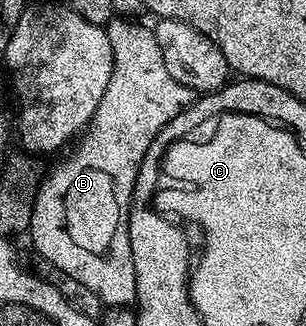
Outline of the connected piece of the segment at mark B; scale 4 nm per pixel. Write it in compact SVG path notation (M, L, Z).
M115 18L105 25L114 54L108 90L104 90L104 98L100 98L96 114L77 141L78 149L63 164L56 165L46 181L37 185L38 193L34 196L34 209L28 229L28 237L30 236L42 260L52 262L56 270L64 270L64 274L88 286L88 290L92 290L92 294L96 294L103 305L115 308L133 305L138 298L132 246L128 238L132 215L130 203L134 200L138 171L141 170L154 139L158 135L161 137L172 118L176 118L176 114L183 112L196 99L193 88L176 82L176 78L168 74L168 66L164 66L164 54L160 50L160 42L156 42L153 27L145 28L138 23L142 22L134 18Z

